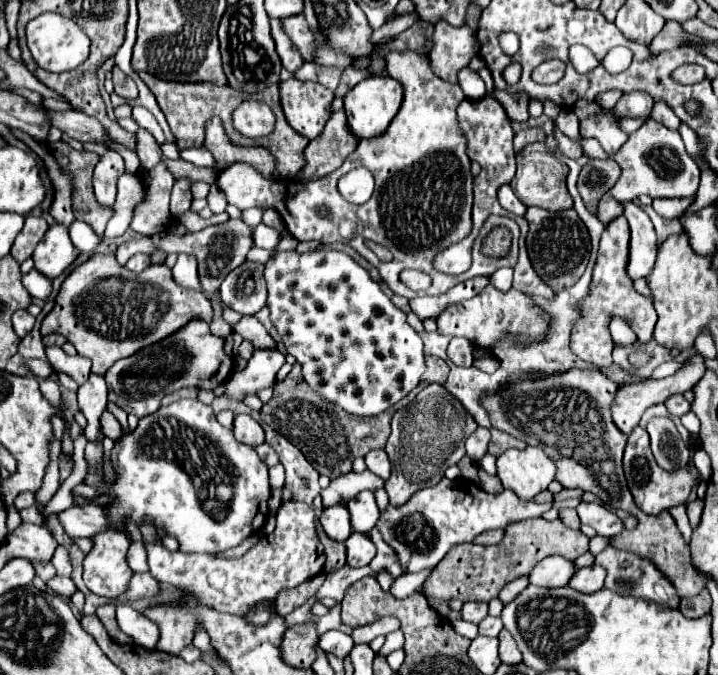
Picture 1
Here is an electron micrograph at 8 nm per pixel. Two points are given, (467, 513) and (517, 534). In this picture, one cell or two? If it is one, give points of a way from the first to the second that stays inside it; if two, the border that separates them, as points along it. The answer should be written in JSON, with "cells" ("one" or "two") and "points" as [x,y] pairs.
{"cells":"two","points":[[505,530],[509,526],[512,526],[512,523],[517,523],[518,521],[523,521],[526,519],[542,516]]}

